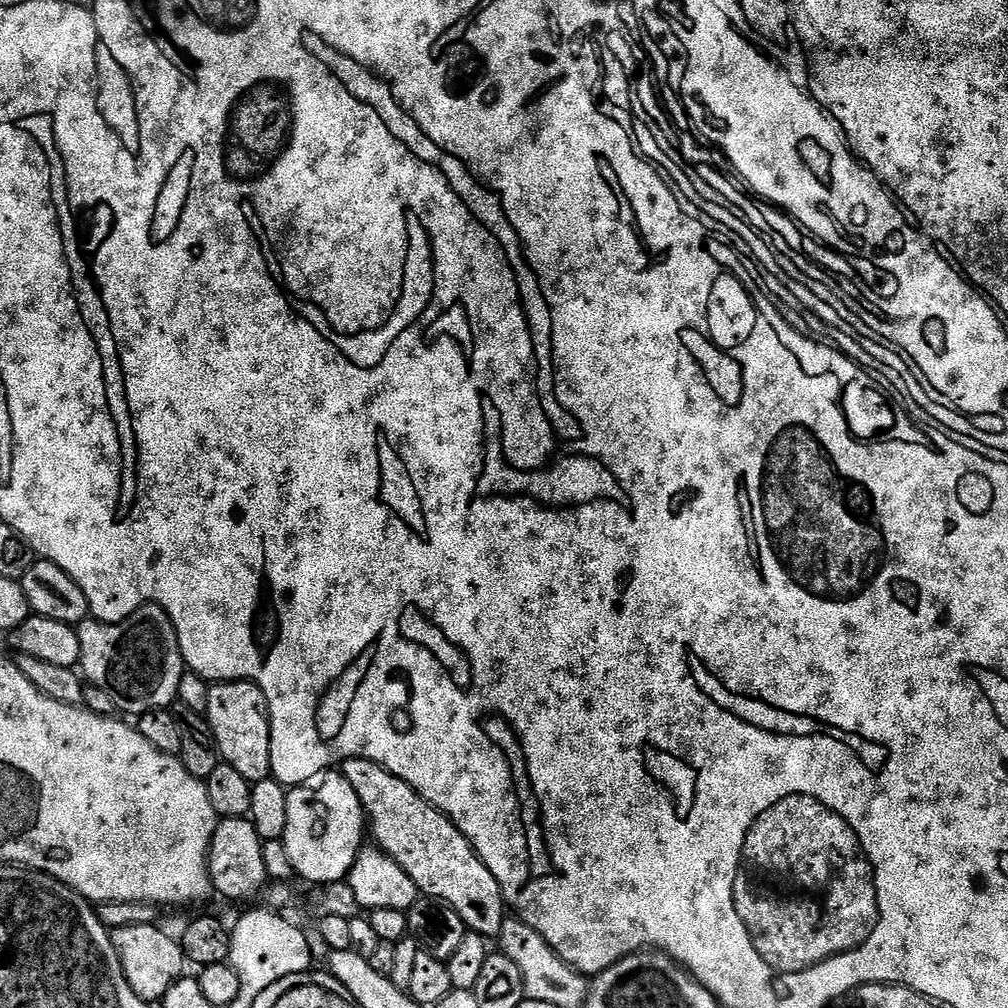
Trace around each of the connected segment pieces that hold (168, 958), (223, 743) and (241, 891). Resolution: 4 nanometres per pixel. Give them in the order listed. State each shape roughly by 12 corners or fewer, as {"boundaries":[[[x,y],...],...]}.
{"boundaries":[[[155,923],[111,929],[126,982],[160,1002],[185,975],[175,935]],[[246,680],[213,683],[206,719],[223,763],[271,777],[268,703]],[[221,819],[208,847],[215,895],[248,900],[269,883],[251,819]]]}

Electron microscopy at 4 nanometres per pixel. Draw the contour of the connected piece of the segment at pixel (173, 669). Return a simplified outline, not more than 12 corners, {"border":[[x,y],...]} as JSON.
{"border":[[140,605],[78,625],[79,671],[117,709],[177,703],[170,618]]}

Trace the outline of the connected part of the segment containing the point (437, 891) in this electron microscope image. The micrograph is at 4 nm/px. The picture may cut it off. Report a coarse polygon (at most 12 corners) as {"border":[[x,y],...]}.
{"border":[[345,760],[381,852],[465,929],[499,937],[504,896],[413,788]]}

